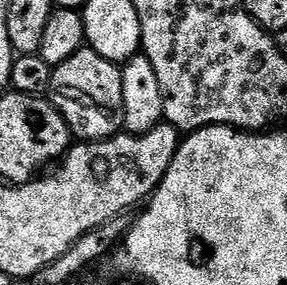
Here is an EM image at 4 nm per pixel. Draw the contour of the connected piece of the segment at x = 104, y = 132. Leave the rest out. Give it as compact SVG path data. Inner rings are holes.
M85 46L78 54L74 54L74 58L66 58L66 62L53 67L52 84L48 88L47 95L52 105L60 111L62 118L68 123L68 128L77 141L110 140L124 127L122 71L117 65L102 58L102 54L98 54L93 48Z

